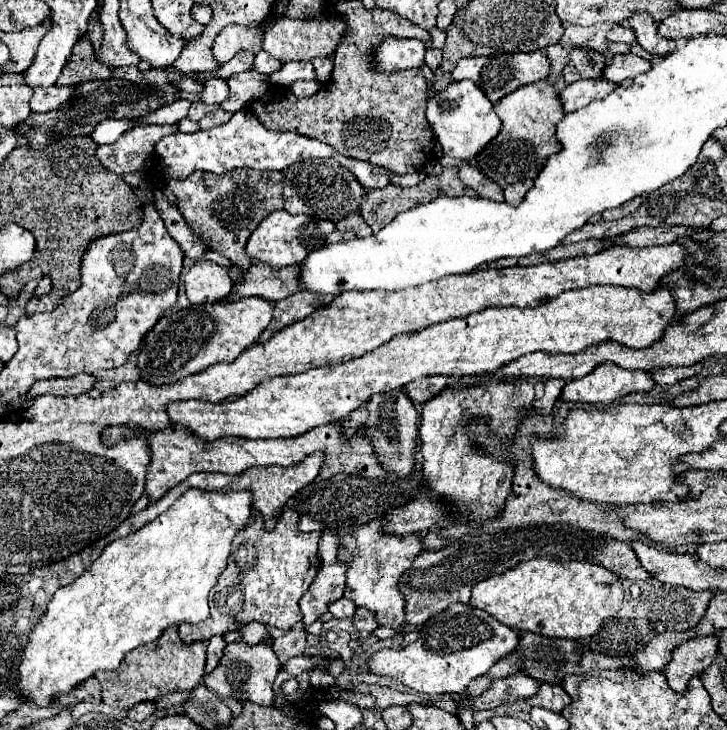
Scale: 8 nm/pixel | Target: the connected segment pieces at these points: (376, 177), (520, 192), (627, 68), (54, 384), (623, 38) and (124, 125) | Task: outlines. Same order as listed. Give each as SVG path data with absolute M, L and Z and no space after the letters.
M343 156L341 158L341 164L345 168L349 168L349 172L355 174L355 178L367 188L383 188L389 184L389 174L387 170L379 168L379 166L371 166L369 162L361 162L361 160L353 160L353 158L347 158Z
M517 182L517 184L507 186L505 188L505 202L511 206L517 206L529 188L531 188L531 182Z
M617 54L613 56L611 64L605 68L603 78L607 78L609 82L621 84L623 80L633 80L635 76L649 72L651 64L635 54Z
M79 374L73 378L55 378L55 380L45 380L45 382L37 382L31 390L29 390L29 398L39 396L39 394L83 394L89 392L95 386L95 376L87 376L87 374Z
M617 26L609 32L609 40L611 42L625 42L625 44L633 44L635 42L635 32L631 28L623 28L623 26Z
M107 120L97 124L97 128L89 134L89 138L95 144L109 144L113 140L117 140L125 130L129 130L133 124L131 120Z

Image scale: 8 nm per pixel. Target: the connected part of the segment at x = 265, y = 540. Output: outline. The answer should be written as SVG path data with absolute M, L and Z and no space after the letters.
M285 508L273 530L265 532L261 516L253 514L251 524L237 536L239 540L231 546L227 568L209 594L211 616L201 624L181 624L179 636L183 642L209 640L215 634L239 630L253 620L277 626L279 630L291 630L303 618L297 602L319 572L317 542L321 532L301 532L297 528L297 512Z

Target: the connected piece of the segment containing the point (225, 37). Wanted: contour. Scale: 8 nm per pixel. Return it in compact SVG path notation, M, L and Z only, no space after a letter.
M265 22L255 26L255 28L245 28L245 26L225 26L219 36L215 38L213 44L213 56L217 62L227 62L231 60L239 50L249 50L257 52L261 50L261 36L265 30Z

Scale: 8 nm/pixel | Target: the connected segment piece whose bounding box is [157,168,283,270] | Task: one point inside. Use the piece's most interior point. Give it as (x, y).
(227, 207)

